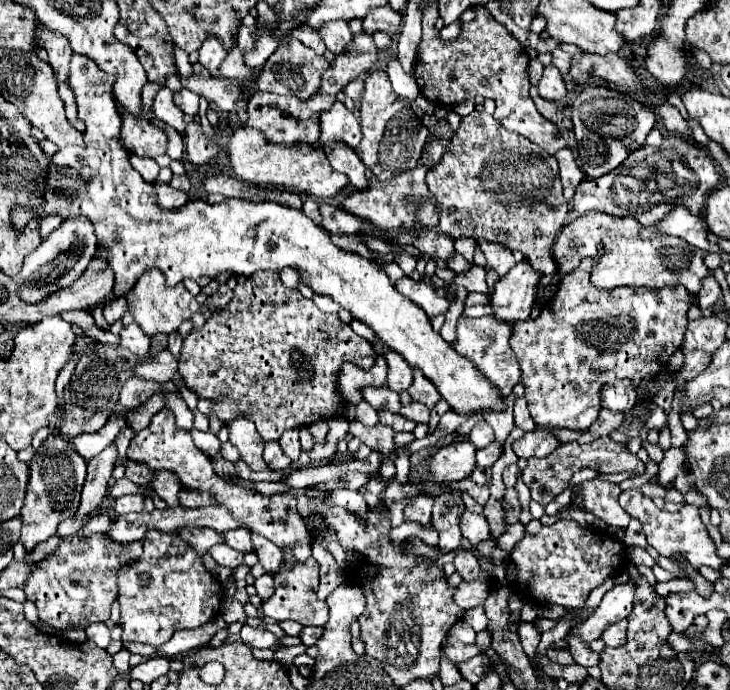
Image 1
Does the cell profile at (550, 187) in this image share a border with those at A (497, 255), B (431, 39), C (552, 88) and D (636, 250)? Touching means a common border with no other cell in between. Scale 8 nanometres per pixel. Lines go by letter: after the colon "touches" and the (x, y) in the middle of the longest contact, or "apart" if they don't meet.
A: touches (497, 243)
B: touches (522, 135)
C: apart
D: touches (554, 242)

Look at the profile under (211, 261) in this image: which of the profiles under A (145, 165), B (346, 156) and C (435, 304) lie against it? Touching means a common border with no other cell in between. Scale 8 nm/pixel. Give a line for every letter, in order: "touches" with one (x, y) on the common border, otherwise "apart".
A: touches (137, 171)
B: apart
C: touches (411, 300)

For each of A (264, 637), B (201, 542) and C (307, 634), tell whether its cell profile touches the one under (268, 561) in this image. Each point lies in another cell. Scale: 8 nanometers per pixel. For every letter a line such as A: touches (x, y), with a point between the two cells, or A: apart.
A: apart
B: apart
C: apart

